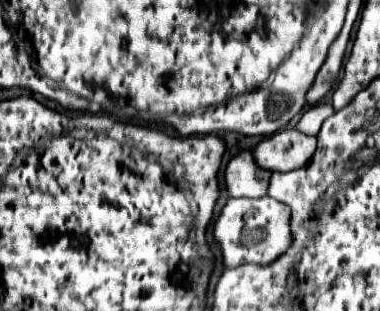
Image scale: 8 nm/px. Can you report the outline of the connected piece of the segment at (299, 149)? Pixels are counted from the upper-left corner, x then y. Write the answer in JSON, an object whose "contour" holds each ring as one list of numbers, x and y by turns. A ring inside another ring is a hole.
{"contour":[[280,130,276,134,272,134,270,138,262,140,256,148,254,148,254,160,268,170,276,170,276,172,290,172,296,170,300,166,306,166,312,160,312,154,316,152,316,136,306,136,300,130]]}

